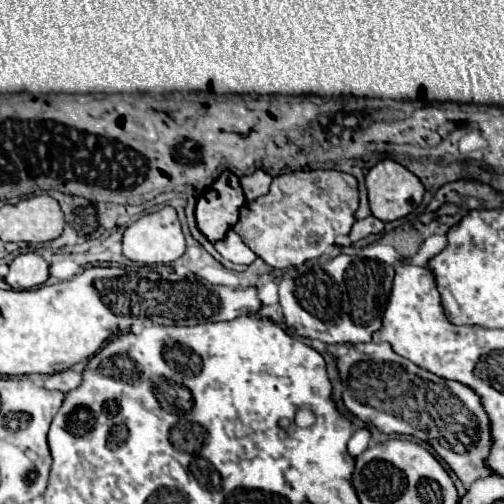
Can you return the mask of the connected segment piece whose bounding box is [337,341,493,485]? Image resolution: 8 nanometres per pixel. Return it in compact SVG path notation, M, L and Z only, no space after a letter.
M357 343L357 345L351 345L349 347L349 351L345 353L345 355L341 355L341 357L337 357L337 371L339 371L339 377L341 377L341 381L345 383L345 387L343 387L343 405L347 407L347 411L351 413L351 415L355 415L357 419L361 419L363 423L371 423L373 427L377 427L379 431L383 431L383 433L399 433L399 435L413 435L413 437L417 437L417 439L421 439L421 441L425 441L425 443L429 443L435 451L437 451L437 455L453 469L453 473L463 481L463 485L471 485L475 479L479 479L479 477L487 477L487 475L493 475L489 469L487 469L487 465L485 465L485 459L487 459L487 455L489 455L489 449L491 449L491 431L489 431L489 419L487 419L487 415L485 415L485 411L483 411L483 405L481 405L481 399L469 389L469 387L465 387L465 385L461 385L461 383L457 383L457 381L445 381L445 379L439 379L439 377L435 377L435 375L431 375L431 373L427 373L427 371L423 371L423 369L419 369L417 365L413 365L411 361L407 361L405 357L399 357L387 343Z

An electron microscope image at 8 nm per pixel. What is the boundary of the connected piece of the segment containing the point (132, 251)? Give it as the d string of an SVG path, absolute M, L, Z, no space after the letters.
M163 207L155 213L143 215L133 225L129 225L123 233L123 255L135 263L171 263L185 253L185 237L181 231L181 223L177 219L177 211L173 207Z

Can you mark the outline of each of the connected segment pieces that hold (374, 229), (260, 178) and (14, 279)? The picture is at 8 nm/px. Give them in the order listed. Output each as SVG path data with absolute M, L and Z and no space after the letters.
M369 215L367 219L361 219L353 225L353 229L349 233L349 239L355 243L355 241L359 241L359 239L371 235L371 233L381 233L381 231L383 231L383 223L377 217Z
M257 169L251 175L243 175L241 177L241 187L243 187L243 193L245 193L247 201L253 201L253 199L265 195L269 191L271 181L273 181L273 177L269 173L265 173L263 169Z
M21 253L11 261L5 281L13 289L21 291L21 289L31 289L31 287L43 285L47 281L47 277L49 277L49 265L41 255Z

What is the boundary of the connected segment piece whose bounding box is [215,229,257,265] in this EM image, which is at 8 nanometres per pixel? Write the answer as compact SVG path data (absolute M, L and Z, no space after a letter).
M231 229L227 231L227 235L221 239L221 241L215 241L215 249L225 257L229 259L231 263L243 263L243 265L249 265L257 259L257 255L243 243L243 239Z

